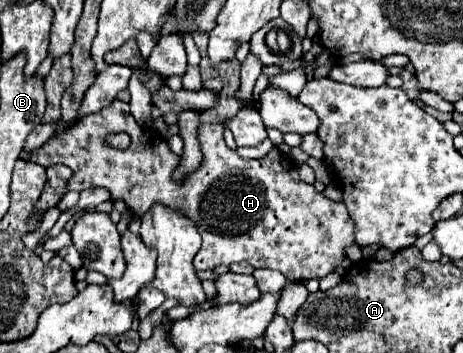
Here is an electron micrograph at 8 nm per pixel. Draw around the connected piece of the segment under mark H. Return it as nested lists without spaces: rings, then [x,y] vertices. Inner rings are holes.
[[[113,100],[113,102],[111,102],[107,108],[103,108],[101,112],[89,114],[89,116],[81,118],[81,122],[75,122],[73,126],[69,126],[69,130],[63,130],[61,136],[51,138],[49,142],[45,142],[45,146],[33,150],[33,156],[65,156],[65,164],[73,170],[73,180],[71,180],[73,184],[69,184],[67,190],[83,192],[85,188],[103,186],[103,188],[107,188],[107,190],[111,192],[111,200],[123,200],[123,202],[127,204],[127,208],[129,208],[135,216],[139,216],[139,218],[145,216],[147,210],[149,210],[155,202],[157,202],[157,204],[163,204],[163,206],[167,206],[167,208],[171,208],[171,210],[177,210],[179,214],[189,216],[189,218],[197,224],[197,228],[199,228],[199,232],[201,232],[201,236],[203,236],[203,240],[205,240],[205,244],[201,246],[201,250],[199,250],[193,260],[196,271],[213,270],[213,268],[219,266],[219,264],[227,264],[227,266],[229,266],[229,264],[233,264],[233,262],[249,262],[253,268],[273,268],[273,270],[279,270],[279,272],[283,272],[291,282],[293,282],[293,280],[305,282],[305,280],[309,280],[309,278],[323,278],[323,276],[327,276],[329,272],[333,272],[333,270],[347,258],[345,248],[351,246],[351,244],[355,244],[355,224],[353,224],[353,218],[347,214],[345,204],[343,204],[343,202],[333,202],[333,200],[325,198],[323,194],[319,194],[319,192],[313,188],[313,184],[301,182],[301,180],[299,180],[299,174],[297,174],[297,166],[295,166],[285,154],[281,154],[279,150],[271,150],[271,152],[269,152],[265,158],[261,158],[261,160],[243,160],[243,158],[239,158],[233,150],[227,150],[225,140],[223,140],[223,126],[221,126],[221,124],[201,124],[201,126],[199,126],[199,132],[197,132],[197,138],[199,138],[199,142],[201,142],[201,152],[203,152],[201,166],[199,166],[195,172],[191,172],[189,176],[185,176],[183,182],[177,182],[177,180],[173,180],[173,172],[175,172],[175,168],[181,164],[181,156],[177,156],[177,154],[171,152],[167,140],[165,140],[163,136],[159,136],[157,130],[153,132],[151,128],[149,128],[149,130],[141,128],[141,126],[135,122],[135,118],[131,116],[129,104],[125,104],[125,102],[121,102],[121,100]],[[113,132],[127,132],[127,134],[131,136],[131,140],[133,140],[131,146],[129,146],[127,150],[107,148],[105,142],[103,142],[103,138],[105,138],[107,134],[113,134]]]

